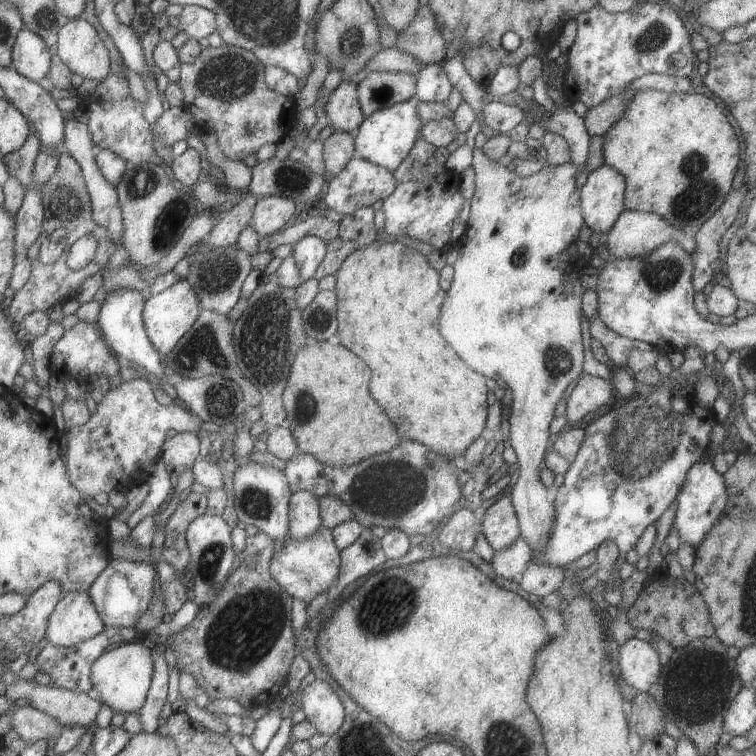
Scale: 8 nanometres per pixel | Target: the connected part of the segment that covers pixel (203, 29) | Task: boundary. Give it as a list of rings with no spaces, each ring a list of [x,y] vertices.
[[[188,5],[180,16],[182,31],[192,38],[202,40],[219,30],[218,14],[200,5]]]

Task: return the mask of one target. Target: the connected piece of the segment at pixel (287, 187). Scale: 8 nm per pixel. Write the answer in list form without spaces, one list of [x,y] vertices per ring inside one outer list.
[[[278,157],[259,161],[254,168],[252,194],[259,197],[288,196],[304,211],[326,190],[328,174],[316,174],[301,161],[280,160]]]

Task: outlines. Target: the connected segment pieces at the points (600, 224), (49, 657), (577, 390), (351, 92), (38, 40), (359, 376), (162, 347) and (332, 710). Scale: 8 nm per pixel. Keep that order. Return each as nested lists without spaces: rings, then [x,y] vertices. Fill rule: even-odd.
[[[602,164],[594,172],[589,171],[586,183],[581,189],[581,208],[584,222],[592,231],[608,234],[612,230],[612,226],[625,209],[625,188],[624,176],[606,164]]]
[[[108,627],[97,637],[91,638],[89,641],[81,642],[80,644],[63,647],[54,643],[48,643],[46,648],[41,651],[37,657],[37,662],[43,672],[51,676],[51,685],[58,688],[72,690],[72,692],[90,692],[94,688],[94,679],[92,678],[94,671],[93,666],[106,650],[112,646],[122,646],[138,640],[140,636],[139,629],[136,628],[120,628]]]
[[[582,373],[580,380],[567,400],[565,417],[574,424],[580,422],[586,414],[596,412],[604,406],[614,393],[613,384],[601,377]]]
[[[351,79],[342,81],[327,104],[327,112],[334,129],[358,135],[367,119],[358,82]]]
[[[28,28],[22,31],[14,52],[15,64],[24,76],[41,82],[53,69],[53,51],[42,35]]]
[[[311,341],[296,360],[292,380],[285,392],[285,405],[289,412],[290,428],[298,438],[304,453],[318,456],[328,466],[349,467],[372,456],[392,452],[402,442],[403,435],[386,410],[378,404],[372,390],[372,370],[366,360],[356,356],[346,346],[332,342]]]
[[[182,279],[172,288],[153,294],[146,304],[146,326],[149,330],[150,338],[153,339],[154,346],[167,357],[178,345],[182,338],[186,336],[197,325],[198,319],[204,312],[202,300],[196,294],[196,288],[190,284],[190,279]]]
[[[317,679],[303,692],[303,706],[307,718],[326,735],[336,734],[347,721],[345,702],[334,686]]]

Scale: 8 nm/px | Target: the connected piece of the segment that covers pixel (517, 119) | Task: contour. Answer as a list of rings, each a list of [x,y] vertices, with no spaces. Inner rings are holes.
[[[500,101],[484,104],[482,116],[484,124],[497,133],[509,133],[516,125],[524,121],[524,110],[517,106],[506,105]]]

